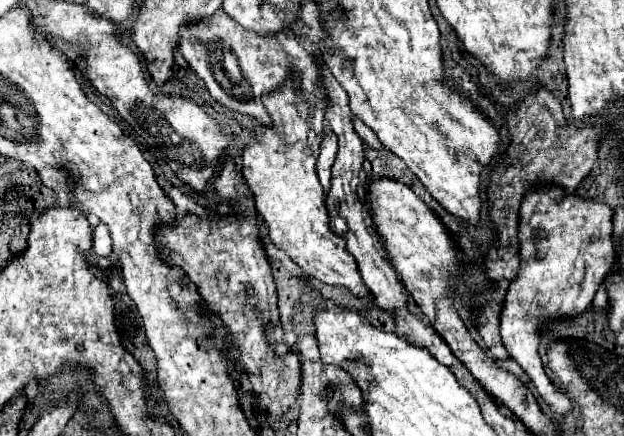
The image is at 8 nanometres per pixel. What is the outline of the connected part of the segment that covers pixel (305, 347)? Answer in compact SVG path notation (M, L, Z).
M312 335L300 337L300 341L296 343L296 353L316 355L316 353L318 353L318 341L314 341L314 339L316 339L316 337L312 337Z

